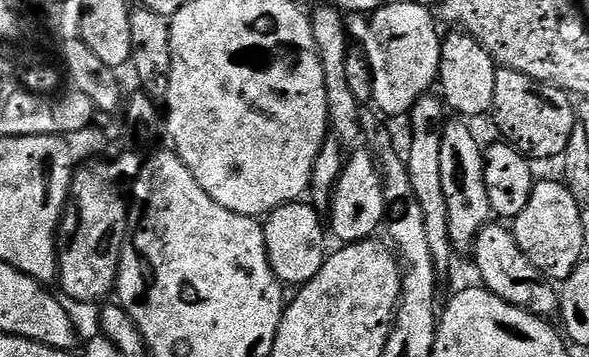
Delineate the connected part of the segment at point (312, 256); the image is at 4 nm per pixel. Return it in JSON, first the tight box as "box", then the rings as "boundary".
{"box":[263,203,326,285],"boundary":[[[293,203],[291,205],[283,205],[278,207],[274,212],[267,214],[266,220],[263,222],[264,227],[264,238],[266,239],[266,251],[268,252],[268,266],[274,271],[274,275],[280,282],[284,285],[305,285],[310,279],[314,279],[314,275],[318,275],[318,271],[323,267],[326,260],[326,252],[324,253],[324,229],[326,233],[326,225],[322,222],[321,214],[317,213],[315,209],[312,208],[311,204],[308,203]]]}

